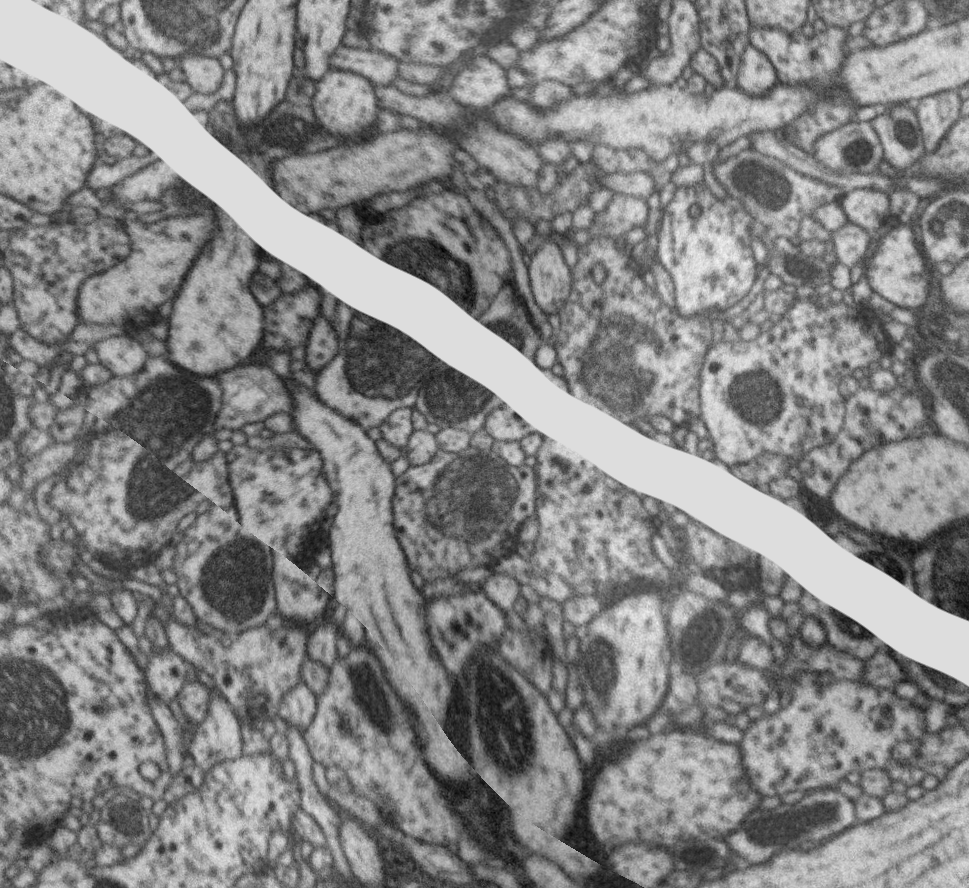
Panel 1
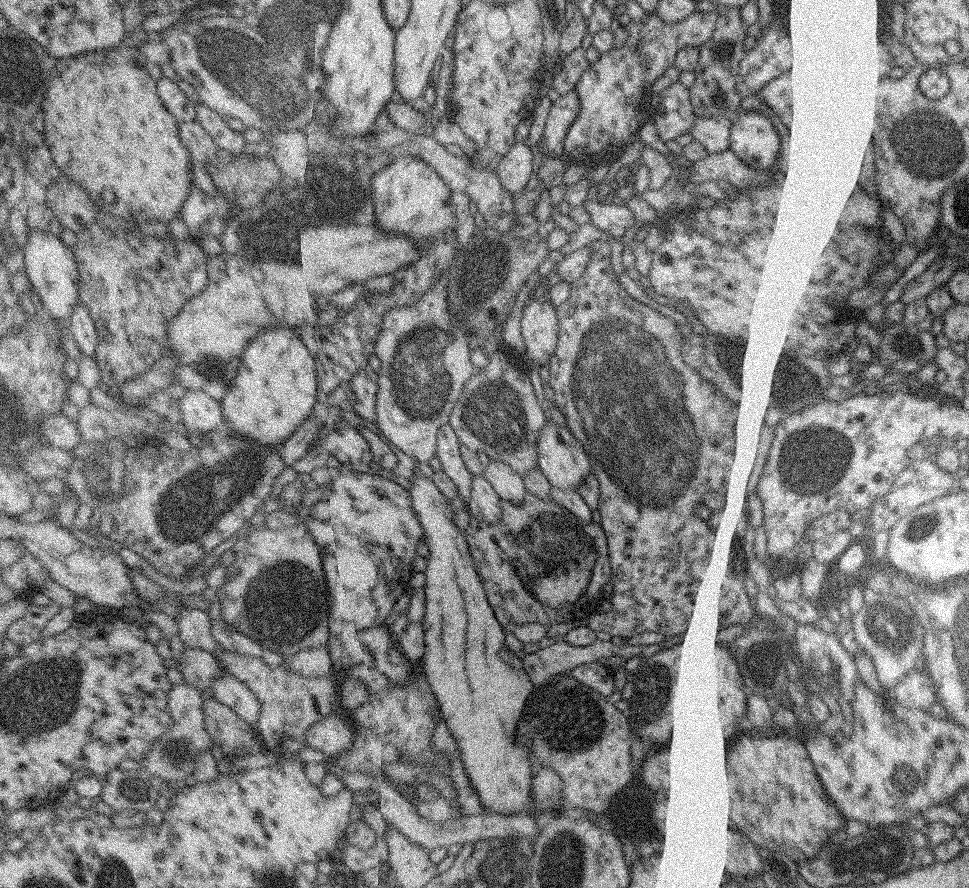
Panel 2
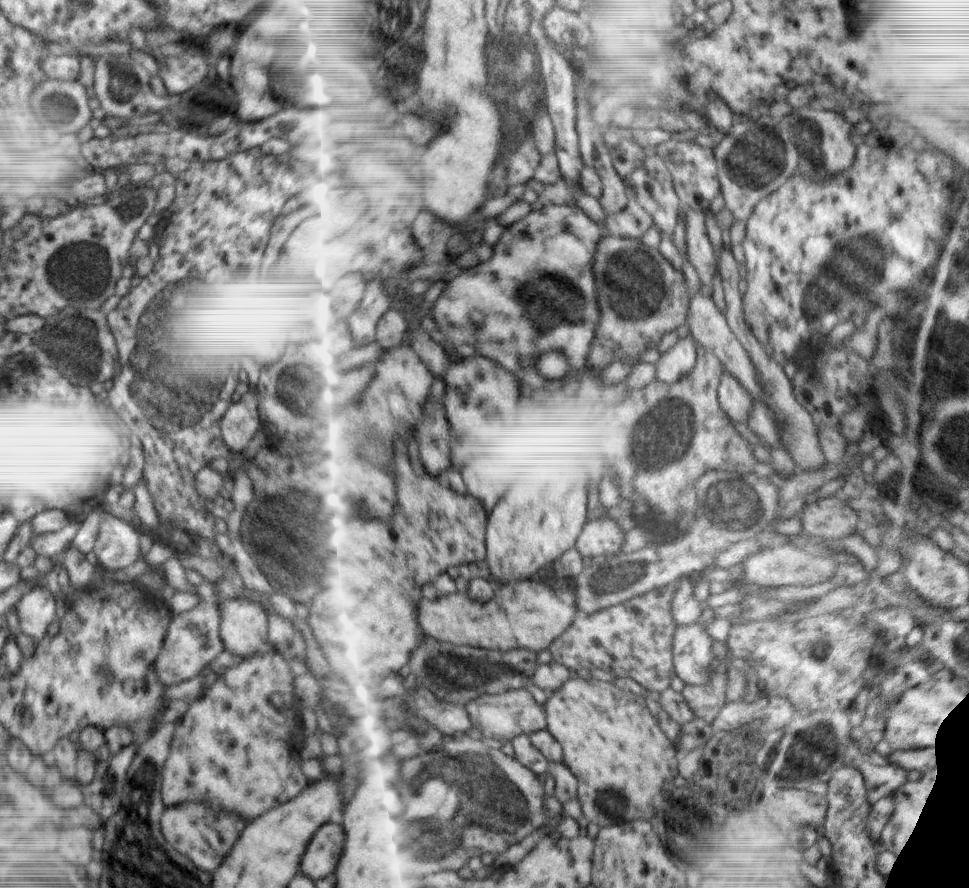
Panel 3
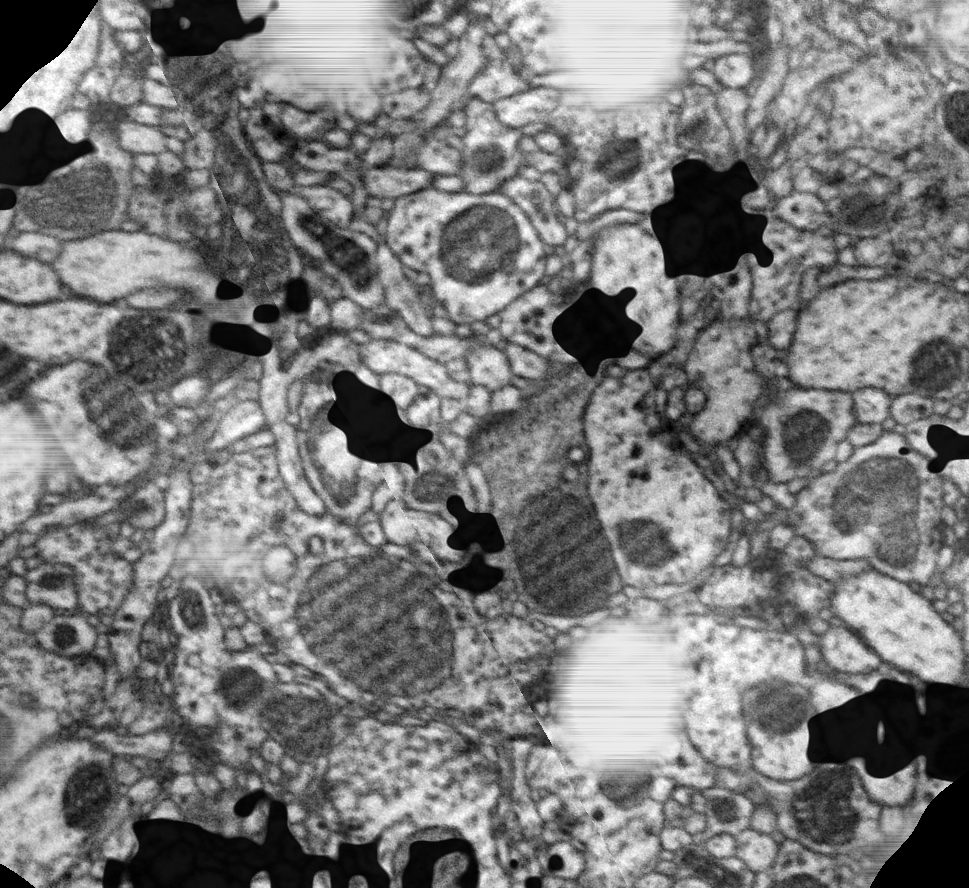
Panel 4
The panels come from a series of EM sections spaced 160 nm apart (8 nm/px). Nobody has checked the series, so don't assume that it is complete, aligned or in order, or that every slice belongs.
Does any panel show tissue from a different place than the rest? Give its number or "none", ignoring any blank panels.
none

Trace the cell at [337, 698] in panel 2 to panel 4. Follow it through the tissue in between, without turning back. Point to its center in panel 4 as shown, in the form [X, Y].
[410, 102]

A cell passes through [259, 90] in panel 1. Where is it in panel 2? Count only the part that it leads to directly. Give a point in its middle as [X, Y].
[362, 67]

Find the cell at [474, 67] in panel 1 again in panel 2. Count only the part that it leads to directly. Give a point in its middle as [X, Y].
[516, 167]

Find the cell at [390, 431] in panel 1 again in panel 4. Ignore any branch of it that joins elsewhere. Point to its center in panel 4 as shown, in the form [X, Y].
[380, 358]

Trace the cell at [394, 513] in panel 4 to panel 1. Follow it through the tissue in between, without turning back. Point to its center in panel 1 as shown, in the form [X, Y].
[513, 422]

